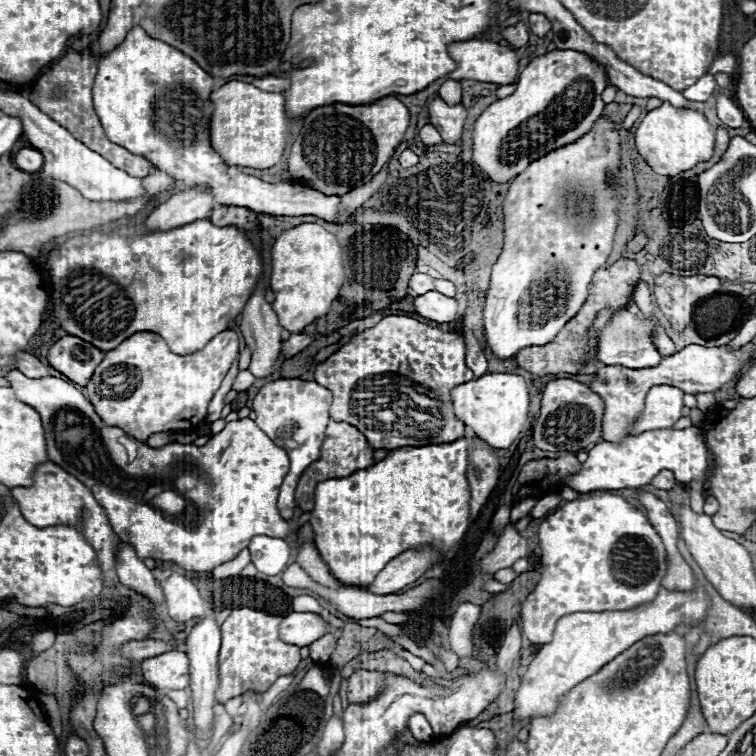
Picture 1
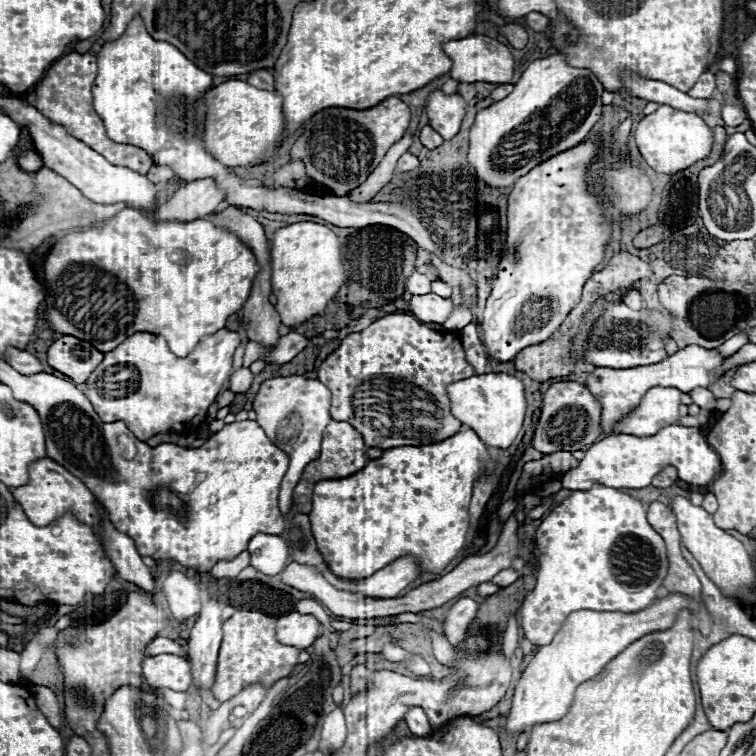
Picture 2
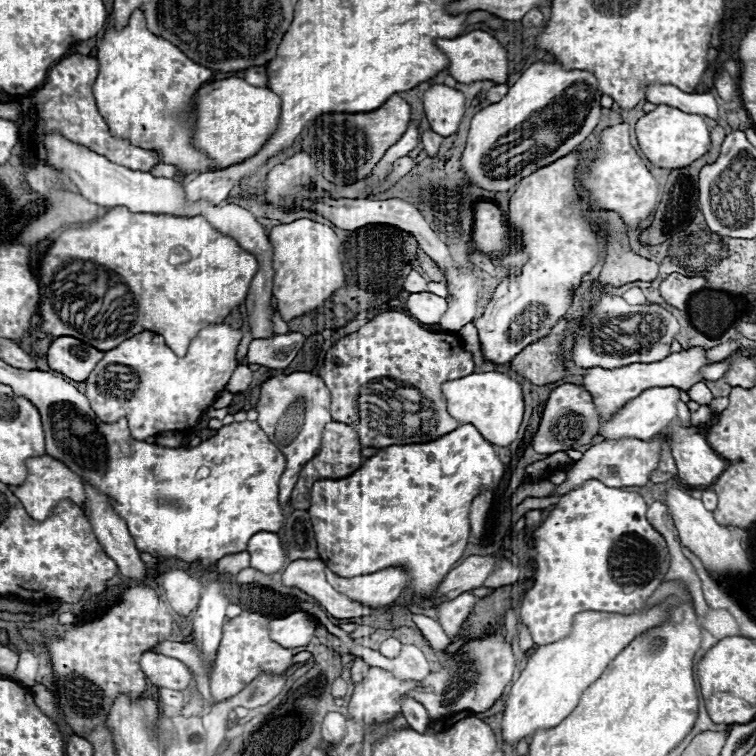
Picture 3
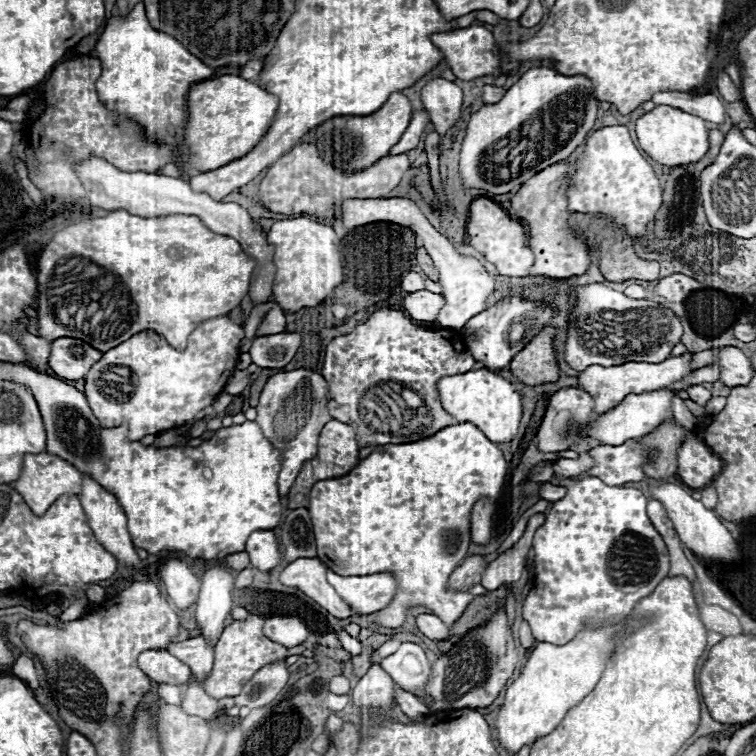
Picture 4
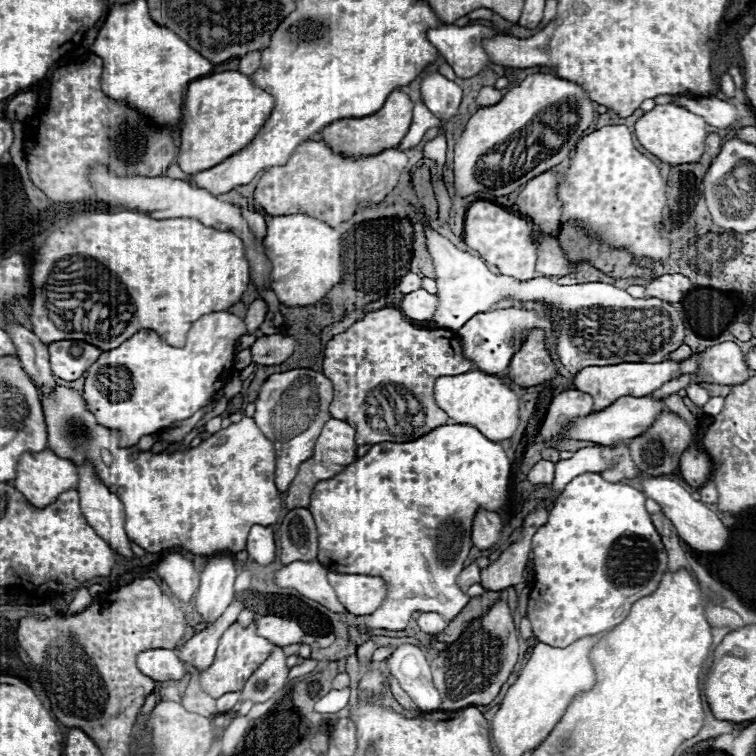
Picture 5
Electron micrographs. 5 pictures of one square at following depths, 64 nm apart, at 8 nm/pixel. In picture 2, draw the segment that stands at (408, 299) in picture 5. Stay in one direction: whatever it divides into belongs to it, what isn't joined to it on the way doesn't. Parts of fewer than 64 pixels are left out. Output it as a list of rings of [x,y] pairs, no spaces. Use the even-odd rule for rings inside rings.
[[[434,292],[412,296],[410,310],[420,322],[436,322],[442,324],[454,310],[454,302],[450,298],[442,298]]]

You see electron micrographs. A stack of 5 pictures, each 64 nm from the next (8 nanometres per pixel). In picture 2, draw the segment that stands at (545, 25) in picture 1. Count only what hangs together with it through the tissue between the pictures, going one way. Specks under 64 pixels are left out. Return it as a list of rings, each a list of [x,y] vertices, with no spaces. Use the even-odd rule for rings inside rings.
[[[530,12],[530,14],[526,16],[526,26],[530,26],[530,28],[536,30],[536,32],[546,32],[548,26],[550,26],[550,22],[548,22],[548,18],[546,18],[544,14],[540,14],[540,12]]]

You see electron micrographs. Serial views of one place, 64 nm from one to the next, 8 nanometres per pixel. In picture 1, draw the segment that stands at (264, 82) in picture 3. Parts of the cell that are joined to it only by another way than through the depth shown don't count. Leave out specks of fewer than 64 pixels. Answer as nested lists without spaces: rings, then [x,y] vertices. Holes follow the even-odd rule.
[[[264,76],[264,78],[254,78],[254,86],[264,92],[284,92],[284,90],[288,90],[290,82],[286,78],[278,78],[278,76]]]

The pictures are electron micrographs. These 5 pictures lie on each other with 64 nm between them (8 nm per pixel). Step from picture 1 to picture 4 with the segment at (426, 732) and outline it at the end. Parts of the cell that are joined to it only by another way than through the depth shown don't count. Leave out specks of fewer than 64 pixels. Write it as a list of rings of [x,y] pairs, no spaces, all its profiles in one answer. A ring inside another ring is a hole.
[[[396,690],[396,702],[412,722],[424,722],[424,718],[430,714],[430,710],[410,692]]]

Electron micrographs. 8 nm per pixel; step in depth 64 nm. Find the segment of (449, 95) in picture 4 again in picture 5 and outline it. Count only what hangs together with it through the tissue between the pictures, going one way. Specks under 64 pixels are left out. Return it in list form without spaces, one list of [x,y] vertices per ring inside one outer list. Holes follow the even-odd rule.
[[[430,74],[422,80],[422,102],[428,110],[442,122],[452,120],[458,114],[462,100],[462,88],[452,80],[446,80],[442,74]]]

